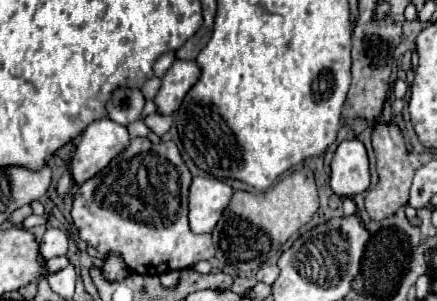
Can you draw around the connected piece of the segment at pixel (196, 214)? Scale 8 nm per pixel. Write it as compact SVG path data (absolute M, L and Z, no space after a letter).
M195 176L189 190L189 224L195 234L213 232L219 216L231 202L233 188L217 178Z

